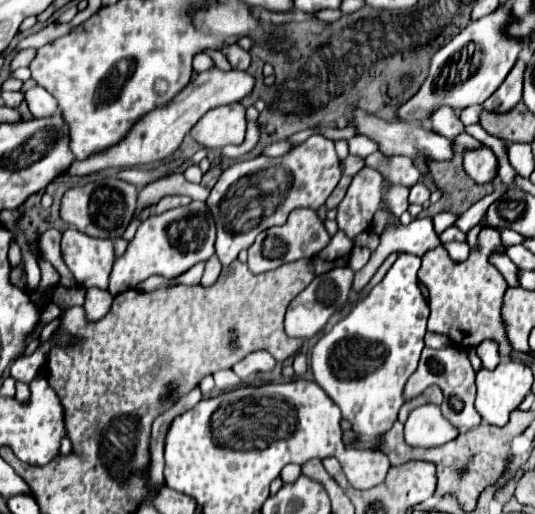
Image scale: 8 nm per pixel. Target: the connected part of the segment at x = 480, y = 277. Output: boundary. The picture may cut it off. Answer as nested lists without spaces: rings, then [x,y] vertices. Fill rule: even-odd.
[[[484,227],[478,235],[478,245],[470,249],[466,261],[456,263],[450,259],[446,249],[438,245],[422,257],[422,267],[418,271],[418,279],[428,289],[428,305],[430,305],[430,319],[428,331],[446,335],[450,343],[462,349],[474,349],[486,339],[498,343],[500,357],[512,355],[512,343],[506,333],[506,323],[502,319],[502,303],[508,283],[504,281],[502,273],[488,261],[492,253],[506,253],[506,245],[500,239],[500,231],[492,227]]]

